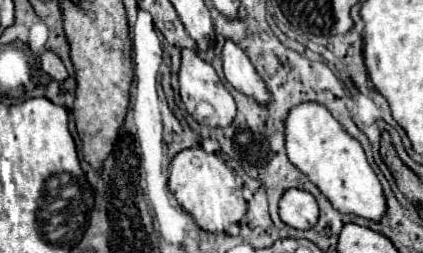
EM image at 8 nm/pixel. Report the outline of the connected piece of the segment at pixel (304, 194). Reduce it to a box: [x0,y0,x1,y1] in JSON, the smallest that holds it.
[279,188,317,230]

